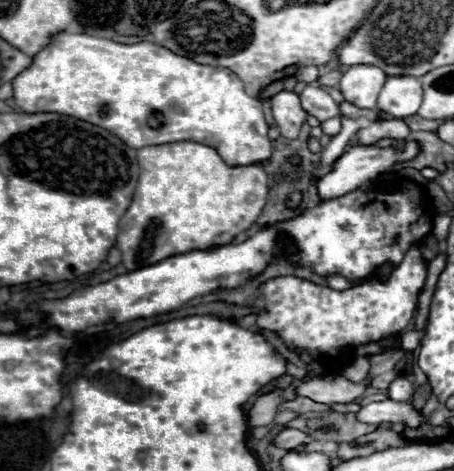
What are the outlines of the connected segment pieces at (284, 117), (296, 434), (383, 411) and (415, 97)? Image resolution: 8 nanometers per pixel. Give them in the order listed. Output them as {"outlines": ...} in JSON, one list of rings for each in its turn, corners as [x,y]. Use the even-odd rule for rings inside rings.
{"outlines":[[[[282,90],[276,96],[272,96],[272,114],[284,138],[294,138],[308,116],[300,106],[298,94],[288,90]]],[[[284,428],[278,432],[278,436],[274,438],[274,442],[286,450],[296,450],[302,444],[310,444],[312,436],[308,432],[302,430],[294,430],[294,428]]],[[[384,400],[384,402],[372,402],[360,408],[356,414],[360,422],[368,424],[404,424],[406,428],[418,428],[420,424],[426,424],[430,418],[416,410],[410,402],[396,402],[396,400]]],[[[388,76],[378,108],[394,118],[414,116],[422,104],[422,82],[416,76]]]]}

